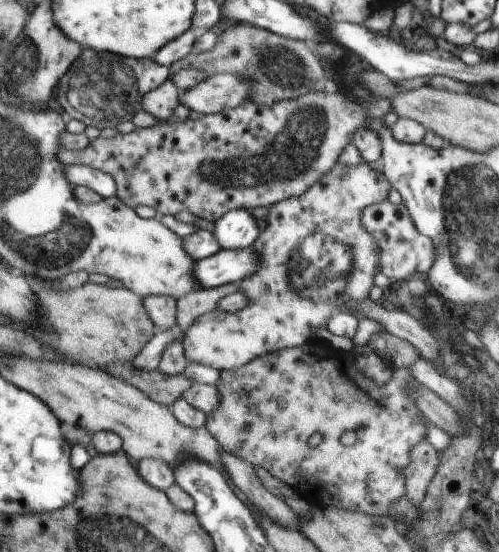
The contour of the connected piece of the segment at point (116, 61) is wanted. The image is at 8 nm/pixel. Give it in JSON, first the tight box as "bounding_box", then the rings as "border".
{"bounding_box":[56,48,170,132],"border":[[[83,48],[63,76],[64,82],[58,84],[60,96],[56,96],[56,102],[68,116],[79,120],[85,126],[96,128],[97,132],[104,128],[115,128],[120,122],[130,121],[140,110],[143,96],[170,78],[169,70],[169,67],[159,65],[152,58],[112,56]]]}

